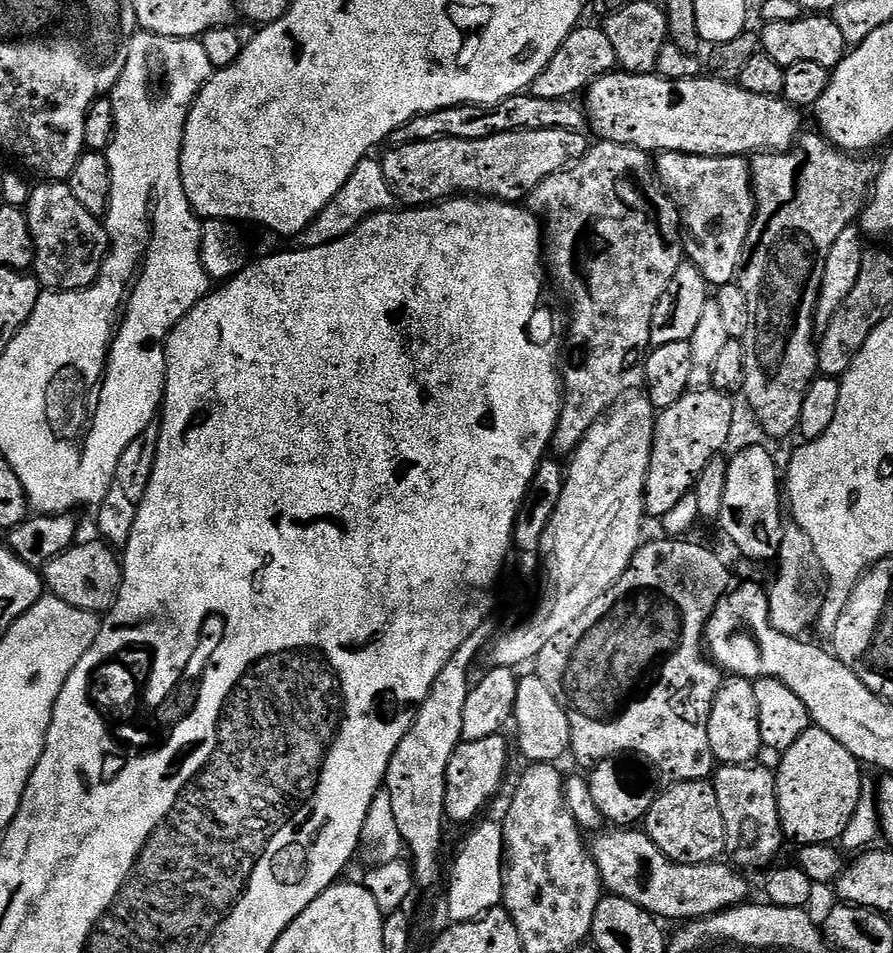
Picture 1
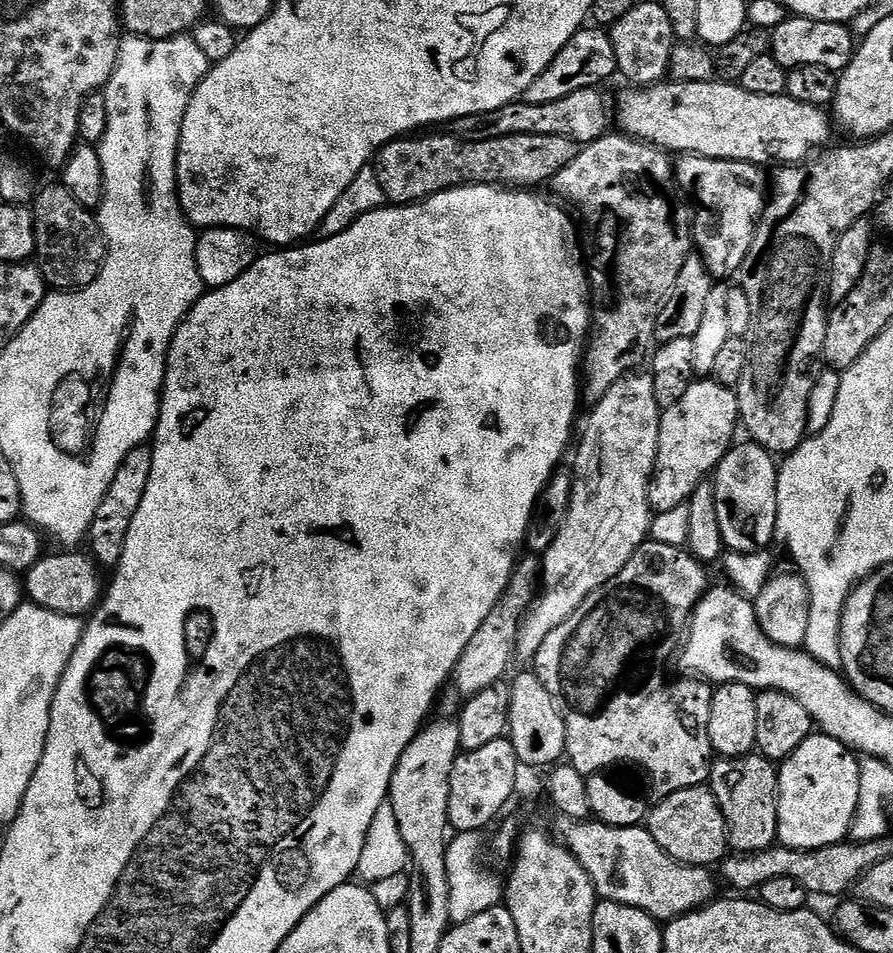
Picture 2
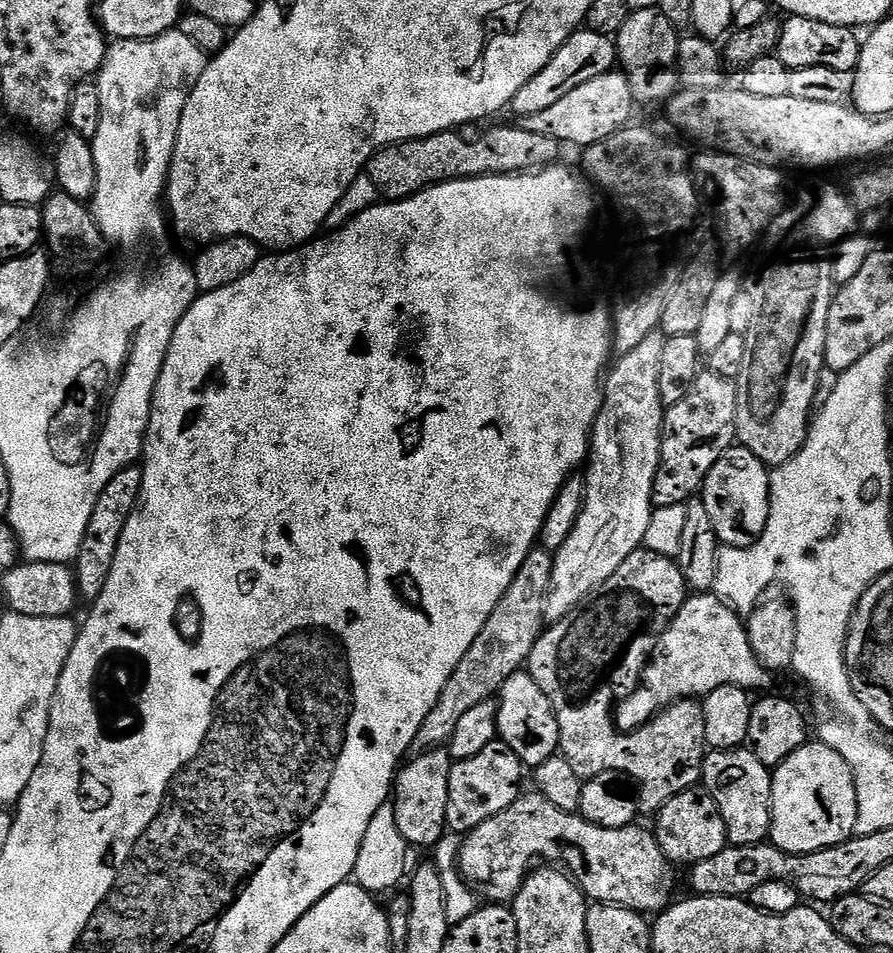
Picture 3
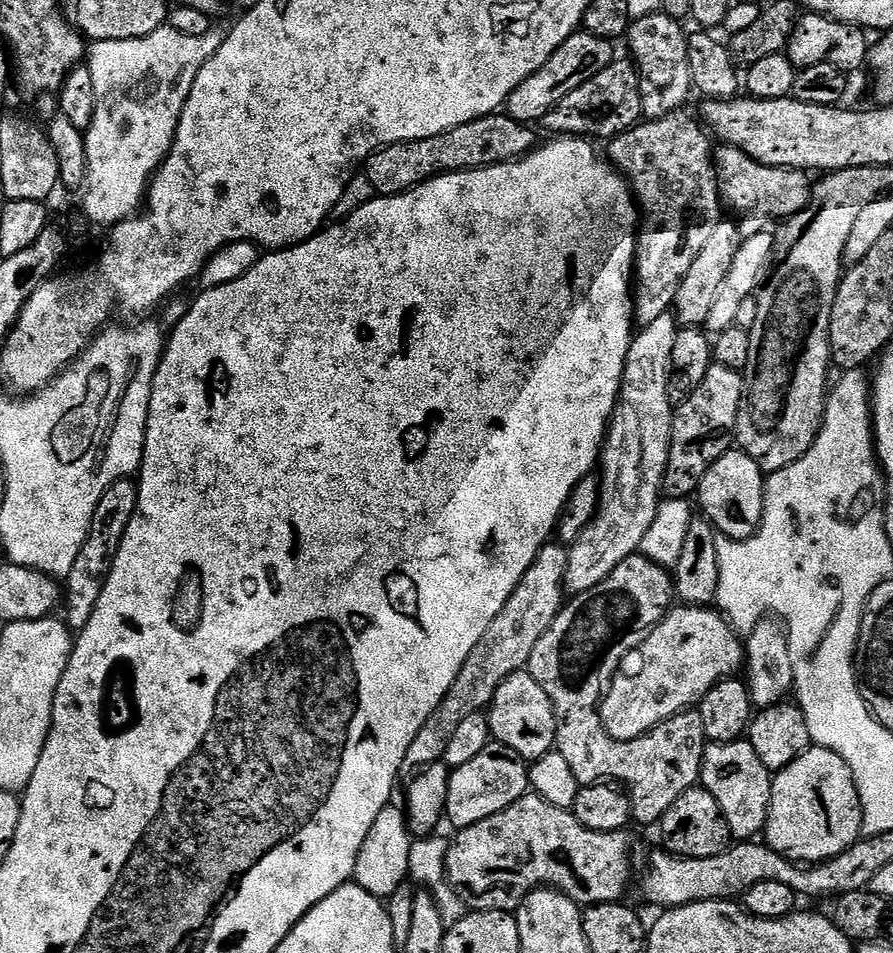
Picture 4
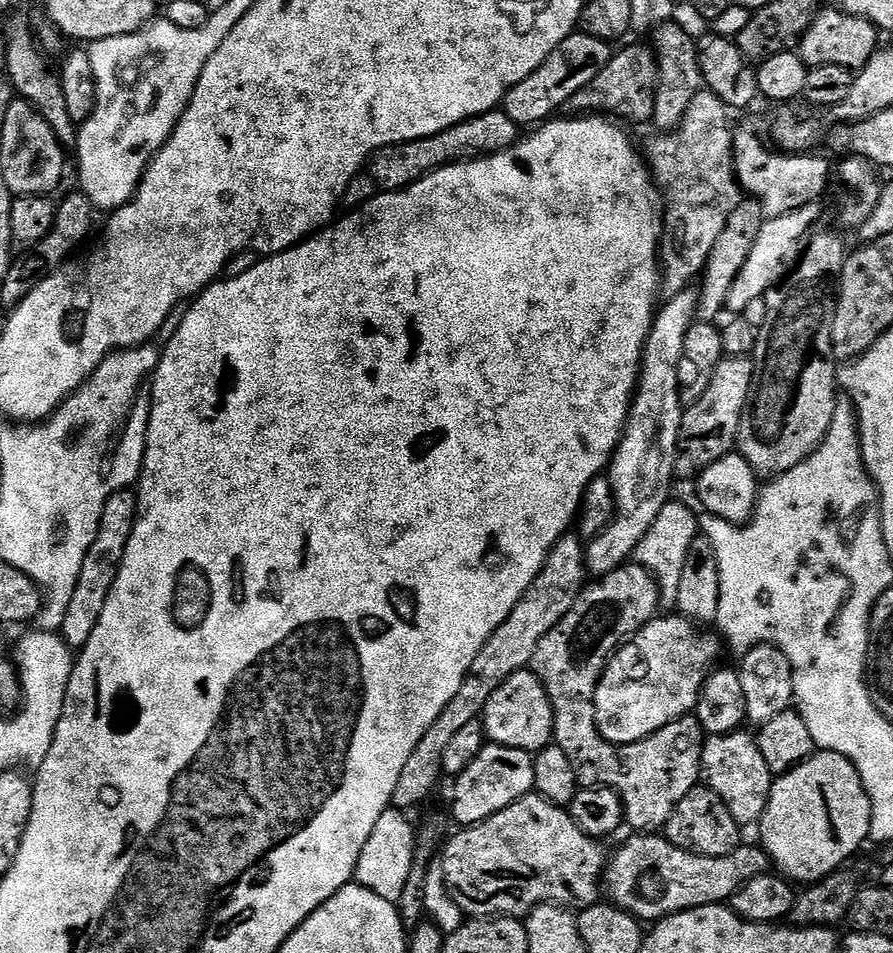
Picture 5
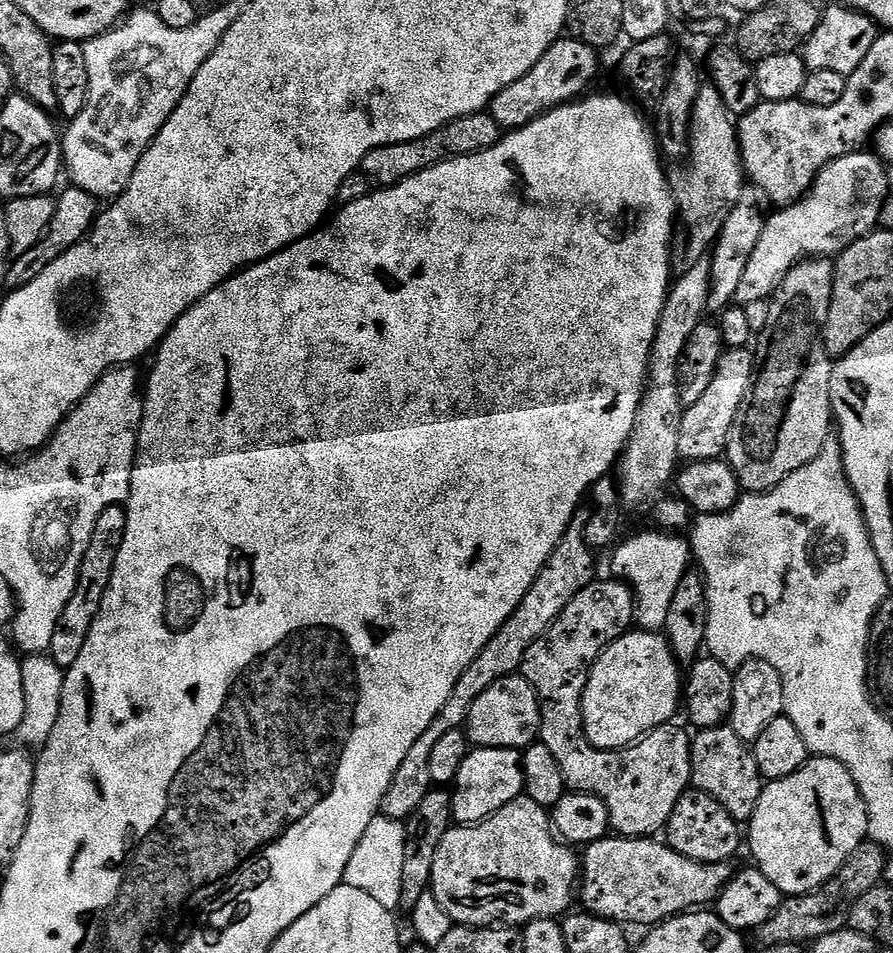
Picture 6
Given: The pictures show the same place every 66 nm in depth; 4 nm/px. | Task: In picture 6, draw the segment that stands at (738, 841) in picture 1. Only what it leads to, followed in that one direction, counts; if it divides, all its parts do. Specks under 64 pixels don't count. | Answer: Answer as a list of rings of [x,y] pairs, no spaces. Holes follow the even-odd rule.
[[[729,726],[701,728],[692,736],[692,782],[698,792],[710,794],[738,822],[751,820],[754,806],[762,794],[766,781],[758,770],[758,762],[752,757],[752,749]]]

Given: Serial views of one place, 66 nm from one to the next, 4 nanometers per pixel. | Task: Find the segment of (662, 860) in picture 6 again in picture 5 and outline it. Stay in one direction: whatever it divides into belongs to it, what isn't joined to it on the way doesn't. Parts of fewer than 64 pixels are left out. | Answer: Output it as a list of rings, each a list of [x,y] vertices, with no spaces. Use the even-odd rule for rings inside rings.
[[[632,834],[613,856],[611,853],[602,877],[602,888],[615,907],[641,922],[664,920],[675,912],[694,910],[698,906],[728,904],[750,878],[769,875],[767,852],[763,847],[755,847],[744,842],[730,854],[703,856],[674,846],[660,834]]]

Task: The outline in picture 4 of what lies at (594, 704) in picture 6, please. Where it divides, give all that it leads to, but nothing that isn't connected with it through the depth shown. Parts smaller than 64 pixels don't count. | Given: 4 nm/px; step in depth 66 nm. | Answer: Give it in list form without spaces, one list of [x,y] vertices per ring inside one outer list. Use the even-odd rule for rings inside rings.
[[[676,606],[669,611],[668,615],[651,629],[643,637],[644,640],[628,657],[624,660],[624,665],[619,665],[618,671],[611,677],[610,683],[607,685],[606,691],[600,701],[600,721],[606,730],[606,734],[610,734],[610,738],[615,740],[633,740],[639,736],[644,736],[651,728],[658,727],[662,722],[666,722],[671,716],[676,716],[679,712],[691,709],[693,706],[699,705],[704,695],[716,685],[716,683],[725,678],[732,678],[737,675],[745,667],[746,644],[738,635],[735,628],[728,623],[727,619],[719,611],[713,610],[708,606]]]

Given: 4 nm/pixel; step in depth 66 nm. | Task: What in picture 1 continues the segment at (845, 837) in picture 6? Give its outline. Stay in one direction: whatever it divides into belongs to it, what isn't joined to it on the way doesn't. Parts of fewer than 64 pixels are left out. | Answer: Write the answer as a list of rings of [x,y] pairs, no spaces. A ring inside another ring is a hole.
[[[809,726],[779,760],[780,768],[775,769],[776,797],[785,837],[789,841],[797,840],[800,846],[839,841],[848,828],[854,806],[860,801],[860,761],[842,746],[842,742],[834,742],[826,730],[815,726]]]

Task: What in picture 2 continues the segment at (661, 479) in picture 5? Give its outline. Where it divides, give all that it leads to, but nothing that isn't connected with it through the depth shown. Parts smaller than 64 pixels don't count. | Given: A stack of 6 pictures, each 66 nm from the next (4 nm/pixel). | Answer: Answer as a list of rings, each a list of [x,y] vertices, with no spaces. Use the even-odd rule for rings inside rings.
[[[640,371],[626,374],[621,380],[614,382],[610,390],[606,390],[604,397],[591,409],[592,413],[588,416],[588,425],[585,426],[584,433],[581,436],[579,433],[580,449],[576,452],[576,464],[574,463],[572,474],[570,506],[562,526],[556,532],[556,537],[552,539],[547,552],[543,553],[542,591],[520,624],[516,643],[516,656],[519,659],[535,661],[538,650],[542,642],[546,642],[550,630],[558,630],[562,622],[577,615],[603,584],[611,585],[640,545],[649,539],[654,513],[648,507],[648,487],[652,481],[652,472],[656,468],[662,410],[658,406],[658,398],[654,398],[654,382],[651,375],[647,371]]]

